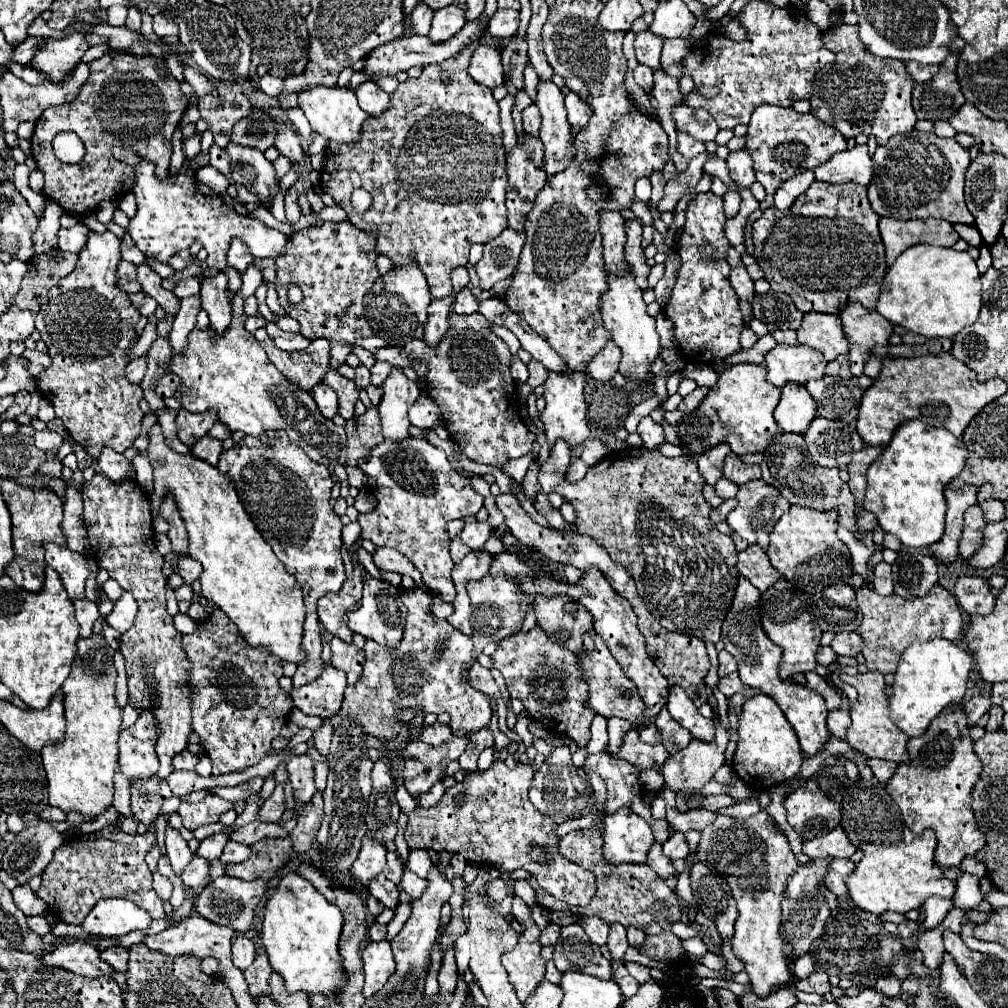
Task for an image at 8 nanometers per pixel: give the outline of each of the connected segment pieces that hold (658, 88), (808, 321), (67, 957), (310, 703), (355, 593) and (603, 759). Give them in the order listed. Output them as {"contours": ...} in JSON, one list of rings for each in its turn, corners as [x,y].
{"contours":[[[[657,69],[655,75],[653,75],[653,91],[651,91],[651,95],[659,103],[655,115],[657,115],[659,123],[663,125],[663,129],[669,135],[669,143],[671,143],[669,145],[669,153],[673,157],[675,169],[677,169],[677,173],[683,173],[687,169],[689,161],[685,157],[681,159],[679,153],[677,153],[677,129],[675,129],[675,123],[671,119],[671,107],[677,105],[677,103],[685,103],[685,99],[679,95],[679,83],[677,83],[677,79],[669,77],[663,69]]],[[[807,313],[797,329],[797,337],[801,345],[821,351],[827,361],[847,355],[851,347],[843,335],[843,323],[839,323],[839,315],[829,313]]],[[[67,943],[59,945],[53,951],[41,957],[45,967],[63,967],[71,973],[85,975],[85,977],[101,977],[111,975],[113,967],[99,959],[99,951],[85,943]]],[[[325,667],[315,683],[293,689],[291,697],[295,707],[301,709],[305,715],[331,719],[341,711],[345,687],[347,687],[345,671]]],[[[351,555],[353,565],[357,567],[357,575],[347,579],[339,593],[323,595],[317,603],[317,615],[321,625],[333,637],[351,643],[351,629],[347,627],[347,613],[357,609],[361,603],[361,587],[363,587],[363,565],[357,561],[357,555]]],[[[601,751],[601,753],[589,755],[587,761],[585,761],[585,765],[583,765],[581,769],[585,769],[585,771],[595,771],[595,773],[601,775],[601,779],[605,781],[605,785],[607,785],[607,805],[605,805],[605,813],[607,813],[607,815],[613,815],[619,807],[629,807],[631,811],[641,813],[643,819],[649,821],[649,827],[653,829],[657,843],[665,843],[665,841],[669,839],[669,835],[667,835],[667,825],[669,825],[667,819],[661,819],[661,821],[653,819],[653,817],[651,817],[651,807],[645,805],[645,801],[643,801],[643,787],[641,787],[641,783],[639,783],[639,771],[641,771],[639,765],[633,765],[633,763],[629,763],[629,761],[625,761],[625,759],[611,757],[607,751]]]]}

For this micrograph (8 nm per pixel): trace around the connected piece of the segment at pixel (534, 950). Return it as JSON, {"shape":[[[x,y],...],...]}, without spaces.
{"shape":[[[513,897],[513,917],[521,925],[519,941],[513,951],[501,957],[503,967],[509,973],[509,981],[515,987],[515,993],[521,1001],[539,987],[545,979],[545,959],[541,957],[541,943],[539,943],[539,927],[531,919],[529,905],[521,897]]]}

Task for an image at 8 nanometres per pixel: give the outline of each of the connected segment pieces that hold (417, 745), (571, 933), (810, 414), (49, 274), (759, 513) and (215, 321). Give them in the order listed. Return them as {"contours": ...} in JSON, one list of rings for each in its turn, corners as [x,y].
{"contours":[[[[469,735],[453,737],[437,747],[427,745],[423,741],[411,741],[403,751],[403,785],[407,791],[417,797],[433,787],[433,783],[441,781],[449,761],[457,759],[469,743]]],[[[577,923],[561,927],[559,943],[555,943],[553,963],[561,973],[583,971],[599,979],[611,979],[609,961],[601,955],[599,947],[589,941],[587,933]]],[[[787,383],[787,387],[781,389],[781,401],[775,409],[775,421],[783,431],[805,435],[815,415],[817,403],[811,399],[803,385]]],[[[63,251],[33,257],[33,261],[27,263],[29,271],[23,277],[21,289],[15,297],[15,305],[19,309],[29,309],[29,311],[37,313],[39,305],[45,299],[51,285],[55,285],[61,277],[65,277],[65,275],[69,275],[69,271],[73,271],[75,259],[77,259],[75,253],[63,253]]],[[[759,479],[759,481],[749,481],[747,485],[741,485],[741,489],[737,493],[737,501],[739,503],[729,513],[727,523],[733,527],[733,531],[739,537],[747,539],[747,543],[751,543],[751,545],[757,543],[757,545],[763,547],[763,551],[767,551],[767,547],[769,547],[769,533],[773,531],[773,527],[779,521],[779,517],[789,511],[787,499],[775,487],[771,487],[771,485],[767,485],[767,483],[763,483]]],[[[219,273],[217,277],[205,277],[201,283],[201,307],[209,313],[209,329],[215,337],[223,335],[231,323],[231,303],[225,297],[225,289],[225,273]]]]}

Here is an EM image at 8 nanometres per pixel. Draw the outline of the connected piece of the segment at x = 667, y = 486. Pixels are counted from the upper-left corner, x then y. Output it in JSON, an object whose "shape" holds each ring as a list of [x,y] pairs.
{"shape":[[[558,440],[550,451],[550,456],[546,463],[544,463],[539,469],[538,481],[542,487],[543,493],[549,495],[552,492],[556,492],[559,495],[569,499],[575,507],[575,529],[581,533],[581,535],[589,535],[591,539],[595,539],[601,547],[605,547],[605,551],[609,553],[609,557],[623,565],[629,575],[633,577],[635,585],[637,585],[637,591],[639,591],[639,597],[647,603],[649,611],[659,619],[659,623],[667,629],[667,631],[675,631],[675,633],[687,633],[687,635],[695,635],[703,641],[711,641],[711,643],[717,643],[719,637],[721,637],[721,625],[723,625],[723,619],[731,607],[731,601],[733,601],[733,595],[735,595],[735,583],[737,583],[737,575],[739,575],[739,569],[737,569],[737,549],[735,549],[735,543],[731,541],[731,537],[719,533],[711,521],[709,521],[709,513],[711,513],[711,505],[703,499],[703,485],[705,485],[705,479],[701,477],[699,469],[697,469],[697,463],[689,461],[685,455],[683,457],[677,457],[677,459],[669,459],[669,457],[663,457],[661,453],[651,453],[647,451],[645,447],[627,447],[625,451],[619,451],[613,455],[613,461],[615,463],[607,463],[607,457],[603,461],[599,461],[597,465],[589,467],[587,475],[577,482],[569,482],[562,475],[562,464],[569,464],[571,457],[571,450],[563,440]]]}

